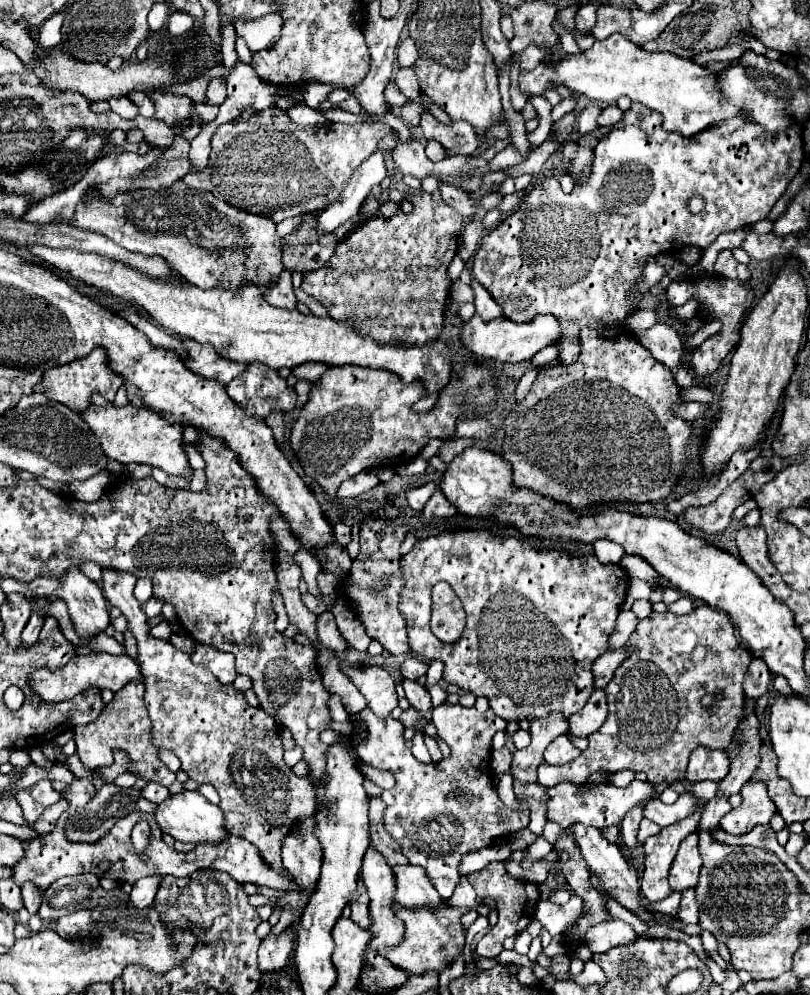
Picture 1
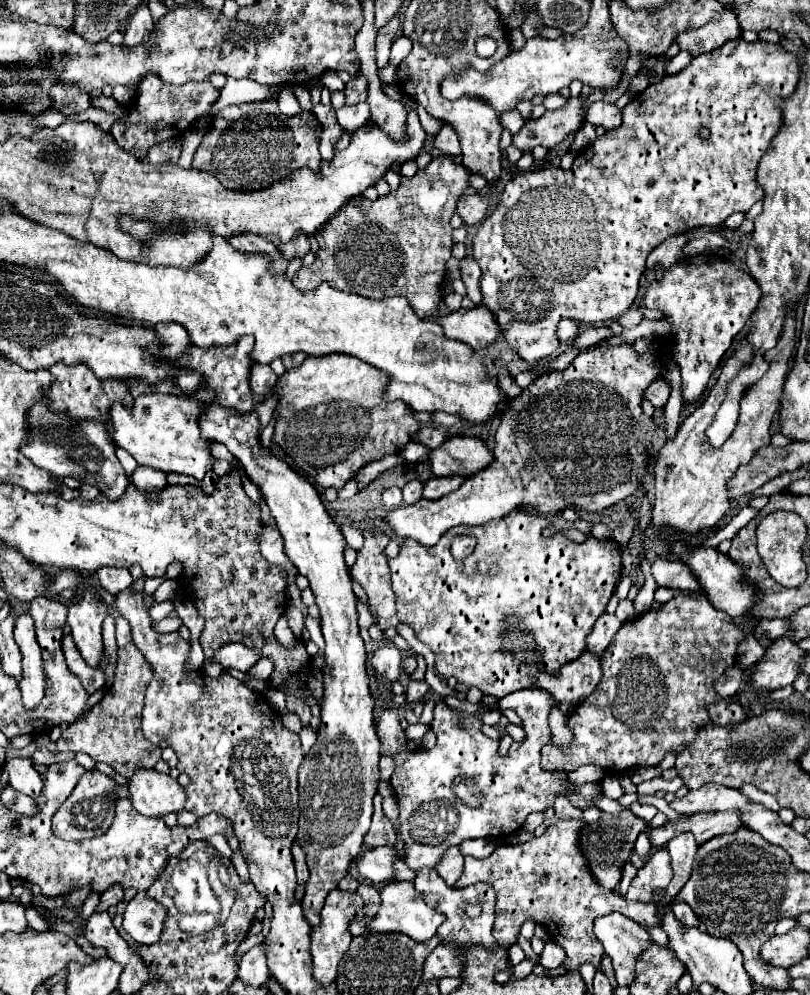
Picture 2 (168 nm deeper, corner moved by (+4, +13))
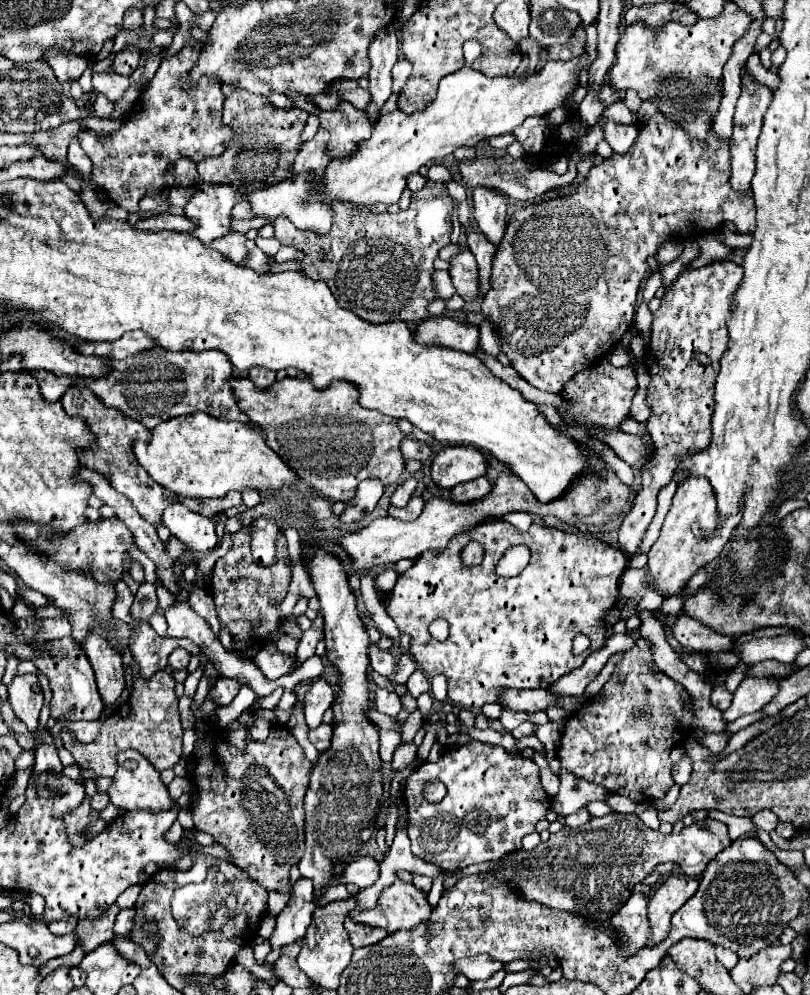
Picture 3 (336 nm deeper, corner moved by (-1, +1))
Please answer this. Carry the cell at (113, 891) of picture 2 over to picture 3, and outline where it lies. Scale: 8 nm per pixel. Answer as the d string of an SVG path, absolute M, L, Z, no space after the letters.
M112 904L110 908L104 910L104 914L100 918L86 918L86 920L80 920L76 924L76 936L78 936L78 944L82 946L82 950L88 954L92 952L94 948L98 948L100 944L112 940L114 936L114 920L116 920L116 914L120 912L120 908L116 904Z

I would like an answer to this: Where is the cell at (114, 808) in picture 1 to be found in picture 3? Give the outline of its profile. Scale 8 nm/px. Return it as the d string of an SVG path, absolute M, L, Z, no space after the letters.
M86 780L86 800L76 810L70 810L64 814L64 822L66 822L68 830L78 834L78 838L74 838L76 842L84 842L86 832L90 838L90 834L96 834L106 828L106 822L100 818L100 814L90 808L90 798L94 792L96 792L94 780Z

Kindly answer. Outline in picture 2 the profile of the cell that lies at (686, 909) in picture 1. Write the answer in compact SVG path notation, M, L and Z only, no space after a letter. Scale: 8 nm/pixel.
M673 898L671 906L673 906L675 918L679 918L685 926L697 926L699 924L699 918L695 918L695 914L693 914L691 906L687 906L687 902L683 902L679 898Z

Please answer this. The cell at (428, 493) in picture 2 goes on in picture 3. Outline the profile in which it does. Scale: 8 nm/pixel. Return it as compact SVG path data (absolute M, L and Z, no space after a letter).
M482 476L482 478L476 478L472 482L464 482L464 484L454 486L450 490L450 494L452 494L452 500L456 500L460 504L470 504L470 502L478 502L484 496L488 496L490 490L492 490L490 480L486 476Z

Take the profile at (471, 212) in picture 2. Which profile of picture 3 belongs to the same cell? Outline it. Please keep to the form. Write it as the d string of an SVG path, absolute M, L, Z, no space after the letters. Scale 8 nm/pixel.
M470 232L466 238L466 244L478 262L480 296L484 296L490 290L490 272L492 272L492 258L496 254L496 248L480 232Z

